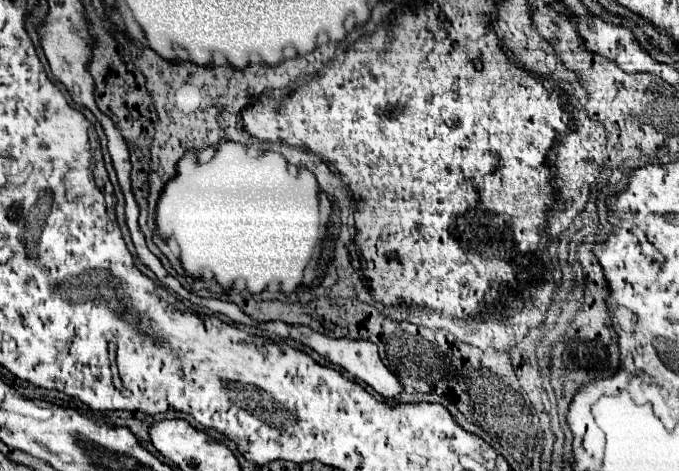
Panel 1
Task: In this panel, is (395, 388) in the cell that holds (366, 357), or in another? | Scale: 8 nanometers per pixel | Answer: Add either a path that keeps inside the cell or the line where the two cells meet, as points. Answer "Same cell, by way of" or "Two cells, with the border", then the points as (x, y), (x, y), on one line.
Same cell, by way of (377, 374)

